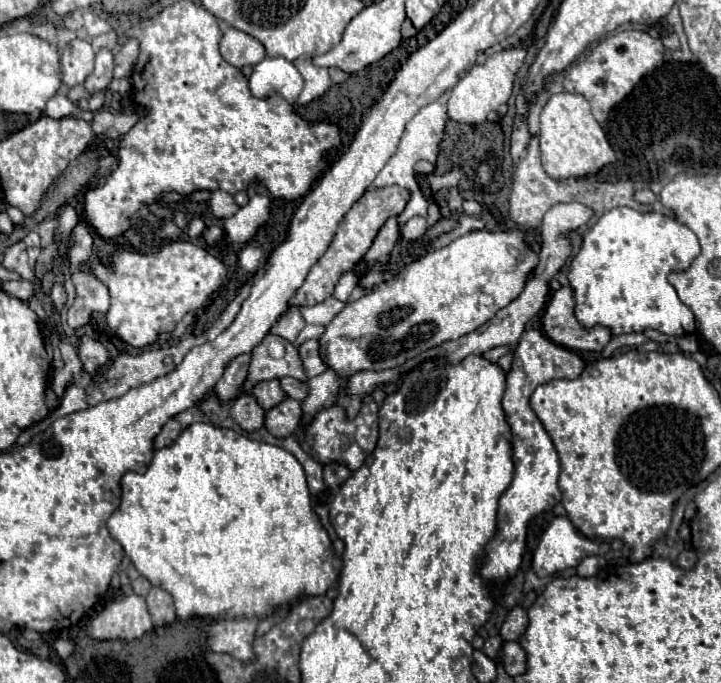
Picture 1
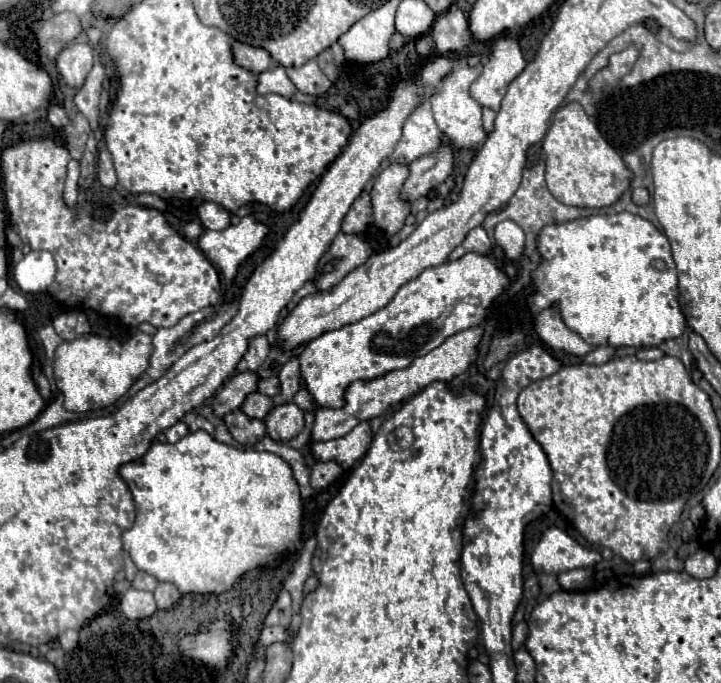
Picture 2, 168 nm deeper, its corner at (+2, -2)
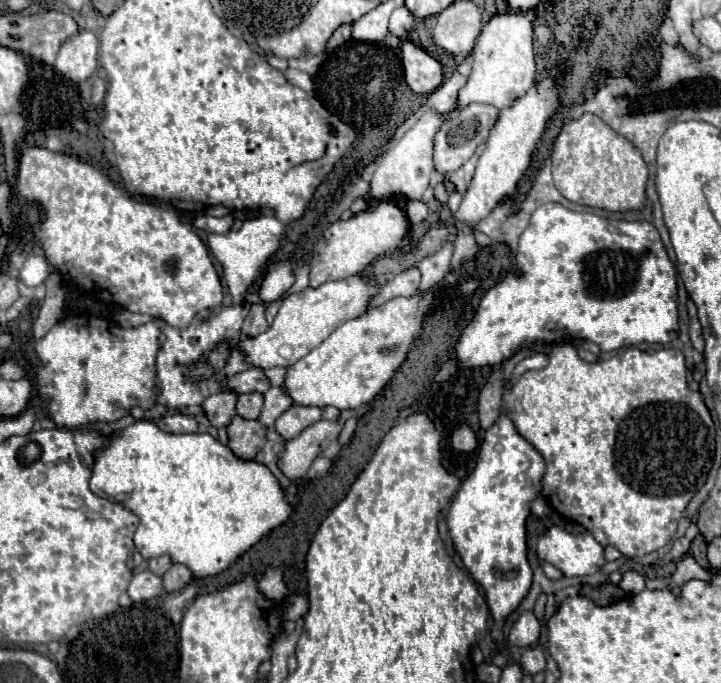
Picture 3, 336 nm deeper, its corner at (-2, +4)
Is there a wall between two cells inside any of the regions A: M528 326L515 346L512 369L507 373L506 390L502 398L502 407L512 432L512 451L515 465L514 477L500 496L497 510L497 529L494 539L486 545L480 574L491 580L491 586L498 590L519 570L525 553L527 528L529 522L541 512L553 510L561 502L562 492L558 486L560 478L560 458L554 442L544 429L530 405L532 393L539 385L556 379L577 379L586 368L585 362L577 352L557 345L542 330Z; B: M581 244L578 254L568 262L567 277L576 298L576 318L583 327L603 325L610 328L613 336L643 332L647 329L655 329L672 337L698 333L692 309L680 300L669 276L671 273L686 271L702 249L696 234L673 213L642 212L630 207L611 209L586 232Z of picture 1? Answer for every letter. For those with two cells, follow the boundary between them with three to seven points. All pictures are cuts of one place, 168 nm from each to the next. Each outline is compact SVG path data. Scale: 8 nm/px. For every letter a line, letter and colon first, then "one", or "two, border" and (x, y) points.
A: one
B: one

